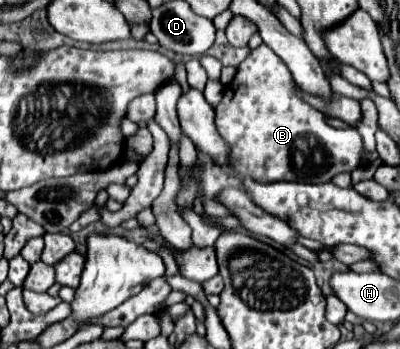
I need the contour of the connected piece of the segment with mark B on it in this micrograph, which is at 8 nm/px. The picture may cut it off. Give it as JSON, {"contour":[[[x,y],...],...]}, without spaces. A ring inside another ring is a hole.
{"contour":[[[261,45],[259,49],[251,51],[247,59],[237,67],[235,79],[227,85],[231,89],[225,91],[221,103],[215,107],[215,125],[217,133],[223,137],[223,141],[229,147],[229,161],[227,165],[215,163],[207,153],[197,151],[197,161],[195,165],[187,171],[187,177],[179,179],[181,189],[177,193],[177,211],[193,209],[193,201],[197,199],[199,191],[203,195],[203,201],[217,199],[217,193],[221,189],[243,189],[243,179],[249,177],[253,181],[261,183],[275,183],[275,181],[299,181],[299,183],[325,183],[331,181],[333,175],[341,171],[353,171],[361,165],[361,161],[375,161],[377,153],[367,153],[363,149],[361,137],[355,129],[333,129],[325,123],[323,113],[313,109],[307,101],[301,101],[297,97],[297,85],[285,67],[285,63],[267,47]]]}

